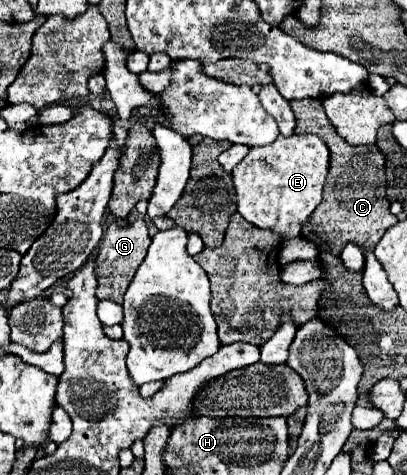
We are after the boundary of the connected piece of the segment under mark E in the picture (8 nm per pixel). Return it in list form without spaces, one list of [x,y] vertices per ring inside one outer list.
[[[315,134],[277,136],[269,146],[251,148],[233,170],[237,212],[257,228],[269,228],[283,240],[299,236],[301,224],[321,204],[323,184],[329,170],[329,150]]]

